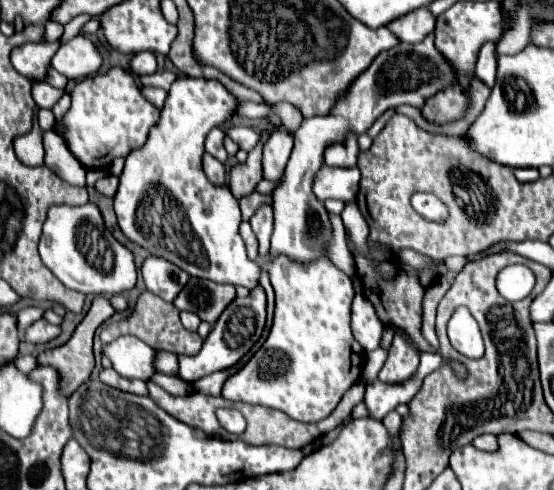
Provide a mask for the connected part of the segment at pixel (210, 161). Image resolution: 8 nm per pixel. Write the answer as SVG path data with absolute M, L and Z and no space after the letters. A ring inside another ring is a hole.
M203 154L203 170L209 178L209 182L213 182L215 186L223 186L227 180L227 170L221 162L217 162L211 154Z

